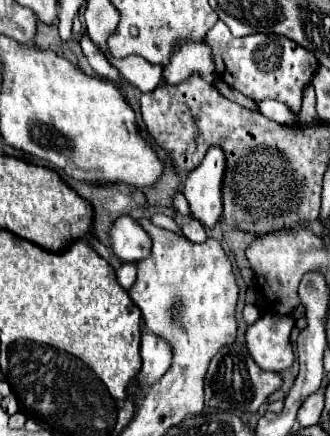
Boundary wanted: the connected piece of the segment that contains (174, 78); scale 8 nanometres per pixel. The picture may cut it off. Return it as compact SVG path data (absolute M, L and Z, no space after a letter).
M206 38L180 42L176 54L172 54L168 66L164 66L164 80L168 84L180 84L194 72L202 74L206 82L216 79L215 65Z

